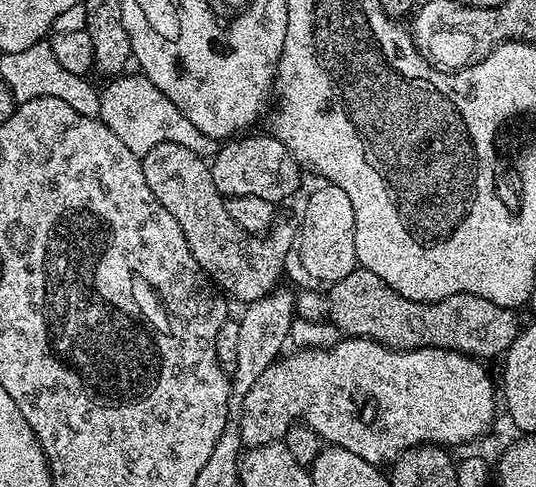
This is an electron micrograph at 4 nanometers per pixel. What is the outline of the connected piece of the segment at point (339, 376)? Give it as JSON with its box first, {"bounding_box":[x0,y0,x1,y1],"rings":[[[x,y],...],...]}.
{"bounding_box":[242,338,498,466],"rings":[[[341,338],[332,348],[306,348],[293,351],[293,356],[285,355],[275,360],[271,366],[254,382],[250,394],[246,394],[246,402],[242,402],[242,438],[248,448],[259,448],[262,444],[280,442],[288,435],[289,428],[297,423],[301,416],[303,423],[313,430],[320,428],[341,428],[344,431],[342,446],[350,450],[350,454],[358,454],[358,458],[366,458],[366,462],[377,466],[388,466],[395,462],[407,448],[415,448],[421,444],[434,444],[437,446],[453,446],[452,444],[468,444],[476,440],[492,424],[496,416],[496,402],[498,406],[498,392],[492,389],[492,380],[483,368],[479,359],[465,356],[462,352],[447,352],[444,348],[416,348],[413,352],[398,352],[394,348],[387,348],[373,340],[357,340]]]}

